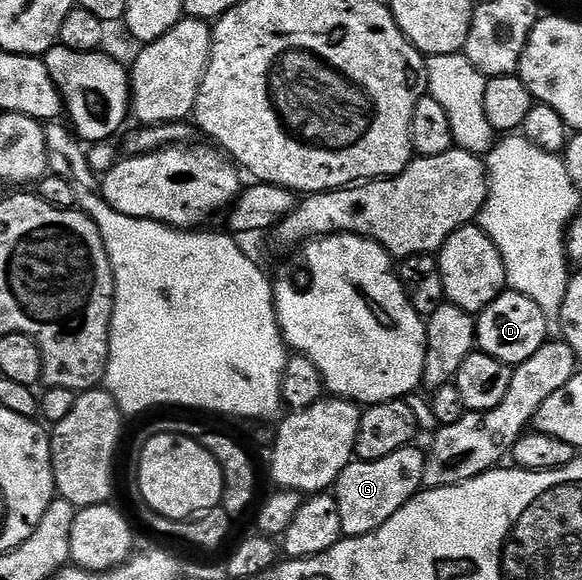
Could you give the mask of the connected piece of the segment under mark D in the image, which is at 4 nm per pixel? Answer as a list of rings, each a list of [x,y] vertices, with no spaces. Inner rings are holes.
[[[507,290],[499,294],[493,304],[489,304],[477,316],[475,324],[475,340],[478,349],[484,354],[501,360],[512,368],[520,366],[537,348],[541,348],[549,340],[547,317],[529,296],[521,296],[515,290]]]

